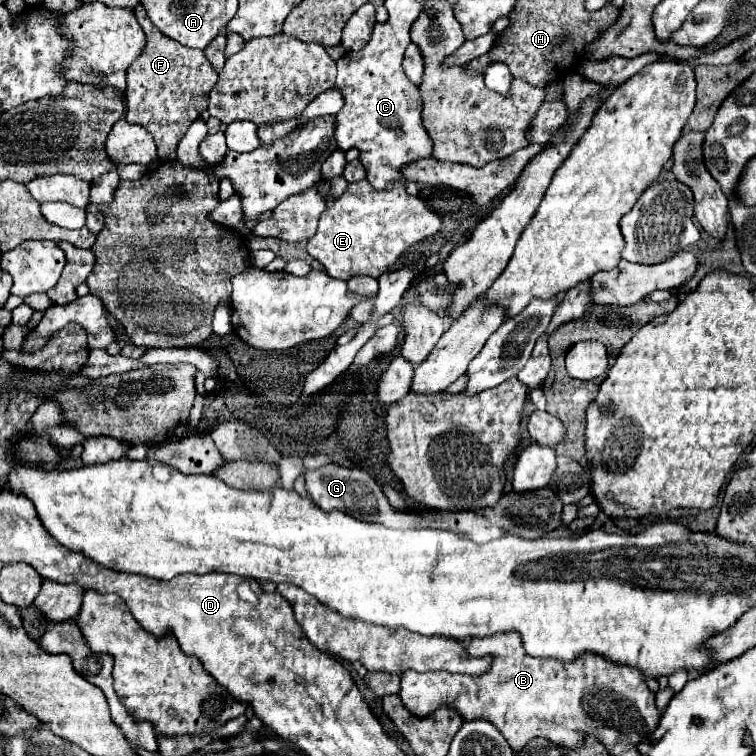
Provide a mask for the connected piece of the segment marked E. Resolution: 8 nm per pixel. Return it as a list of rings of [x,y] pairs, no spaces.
[[[363,179],[349,183],[335,205],[321,213],[317,233],[309,239],[307,251],[335,279],[349,281],[355,275],[379,277],[407,247],[435,235],[441,225],[441,218],[425,205],[421,197],[407,195],[405,185],[395,183],[387,191],[377,191]]]

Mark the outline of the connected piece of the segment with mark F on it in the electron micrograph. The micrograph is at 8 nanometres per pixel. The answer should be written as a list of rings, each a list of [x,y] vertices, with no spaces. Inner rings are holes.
[[[135,7],[135,19],[145,31],[145,47],[143,53],[127,67],[127,89],[125,89],[125,99],[127,99],[127,119],[135,125],[141,125],[147,129],[157,145],[157,155],[161,159],[175,159],[175,147],[179,139],[185,135],[189,125],[201,117],[201,113],[207,109],[207,97],[217,81],[217,71],[211,67],[207,61],[205,53],[201,49],[189,49],[169,37],[165,37],[147,17],[143,7]]]

